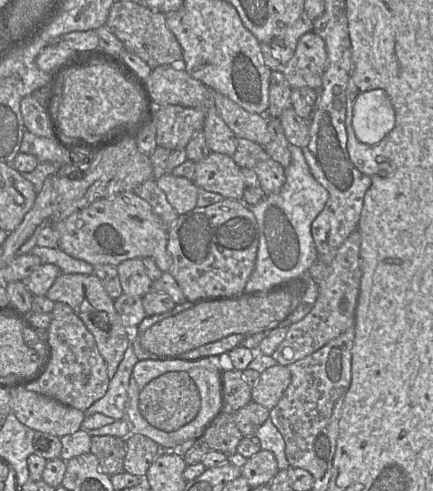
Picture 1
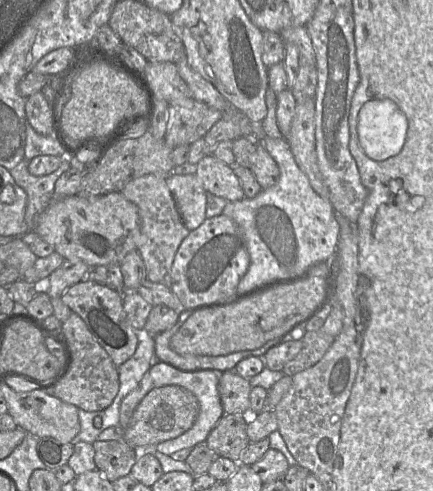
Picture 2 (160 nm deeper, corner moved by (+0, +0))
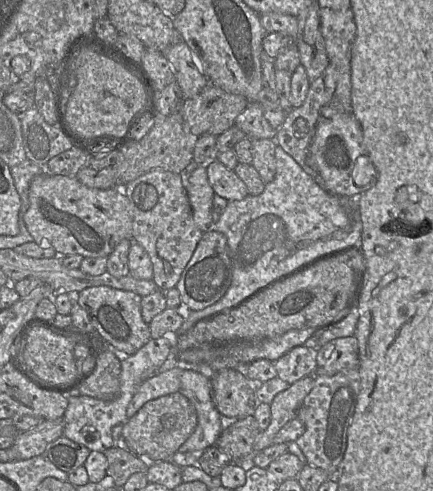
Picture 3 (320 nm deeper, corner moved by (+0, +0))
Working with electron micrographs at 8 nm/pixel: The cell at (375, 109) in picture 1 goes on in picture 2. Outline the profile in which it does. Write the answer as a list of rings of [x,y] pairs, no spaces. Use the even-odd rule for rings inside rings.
[[[390,99],[370,100],[359,111],[359,143],[375,159],[397,154],[405,142],[407,127],[406,117]]]

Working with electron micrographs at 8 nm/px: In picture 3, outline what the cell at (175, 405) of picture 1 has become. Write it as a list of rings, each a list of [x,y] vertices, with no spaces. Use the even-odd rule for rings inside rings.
[[[174,392],[145,403],[123,424],[122,443],[132,453],[148,462],[171,460],[197,426],[194,405],[180,392]]]

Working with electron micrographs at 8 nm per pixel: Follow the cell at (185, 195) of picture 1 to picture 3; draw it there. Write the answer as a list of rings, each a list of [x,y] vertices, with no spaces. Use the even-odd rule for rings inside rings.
[[[205,165],[192,172],[186,188],[196,226],[206,232],[213,229],[212,202],[214,191],[211,187]]]

